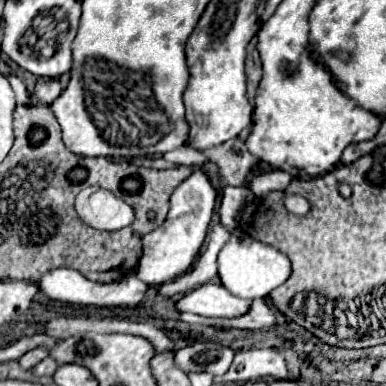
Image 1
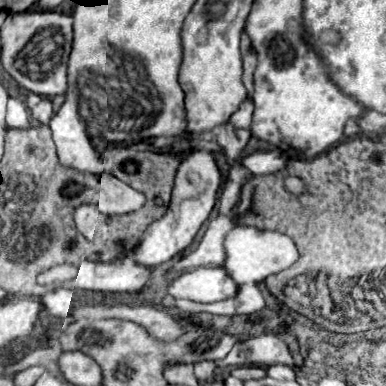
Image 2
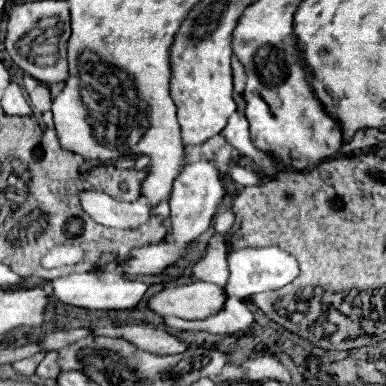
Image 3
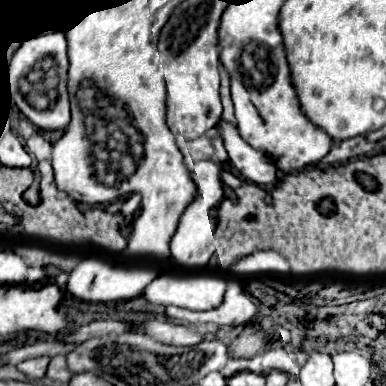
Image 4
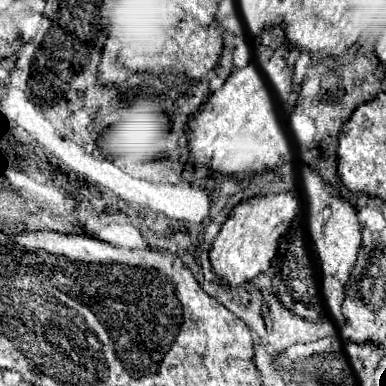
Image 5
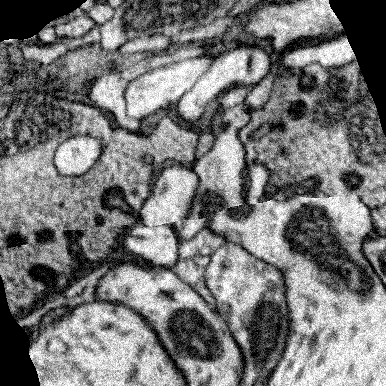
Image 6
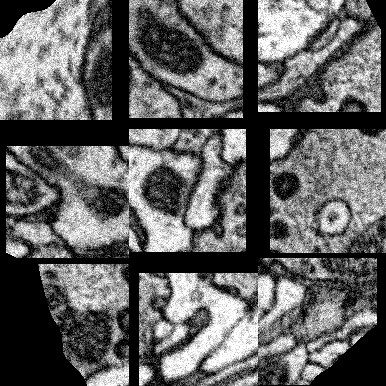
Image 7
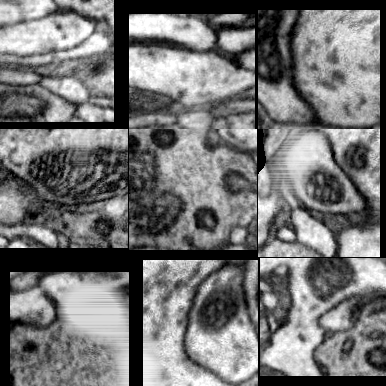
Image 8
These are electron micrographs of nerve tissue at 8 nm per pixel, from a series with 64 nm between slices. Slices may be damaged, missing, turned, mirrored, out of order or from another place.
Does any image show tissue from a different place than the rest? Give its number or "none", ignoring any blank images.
5

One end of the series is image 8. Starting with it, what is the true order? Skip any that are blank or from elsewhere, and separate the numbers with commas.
8, 7, 6, 4, 3, 2, 1

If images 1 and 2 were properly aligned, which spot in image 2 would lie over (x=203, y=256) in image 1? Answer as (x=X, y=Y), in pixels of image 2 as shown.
(x=206, y=240)

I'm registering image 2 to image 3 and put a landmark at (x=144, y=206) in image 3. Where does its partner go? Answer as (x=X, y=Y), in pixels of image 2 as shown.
(x=147, y=190)

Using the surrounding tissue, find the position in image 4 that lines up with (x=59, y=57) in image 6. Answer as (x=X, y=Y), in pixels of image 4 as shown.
(x=266, y=355)

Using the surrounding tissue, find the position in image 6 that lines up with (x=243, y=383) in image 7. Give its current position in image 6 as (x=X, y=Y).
(x=190, y=33)

